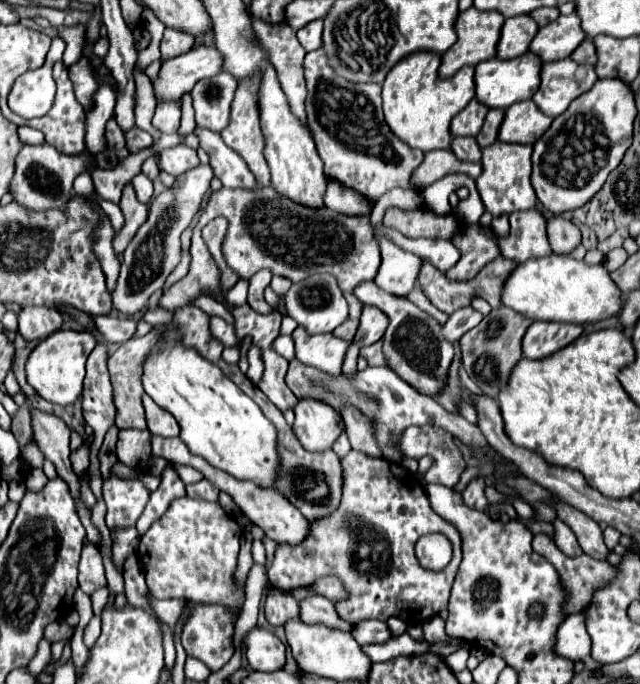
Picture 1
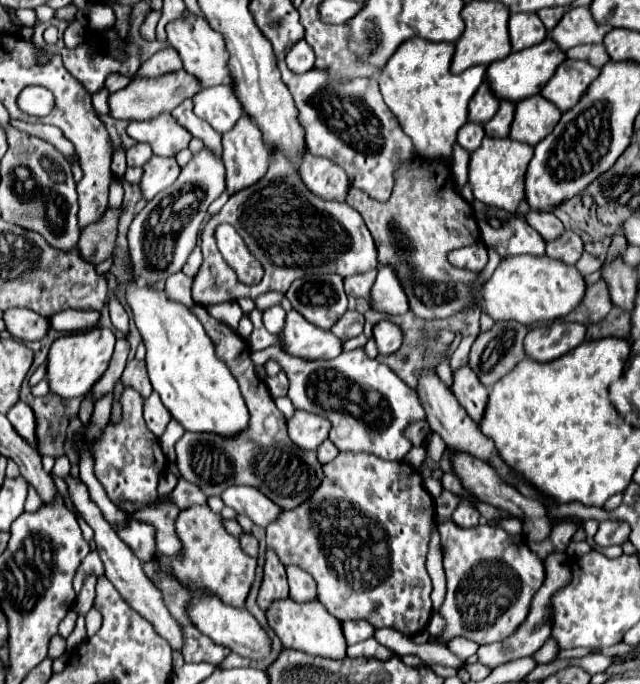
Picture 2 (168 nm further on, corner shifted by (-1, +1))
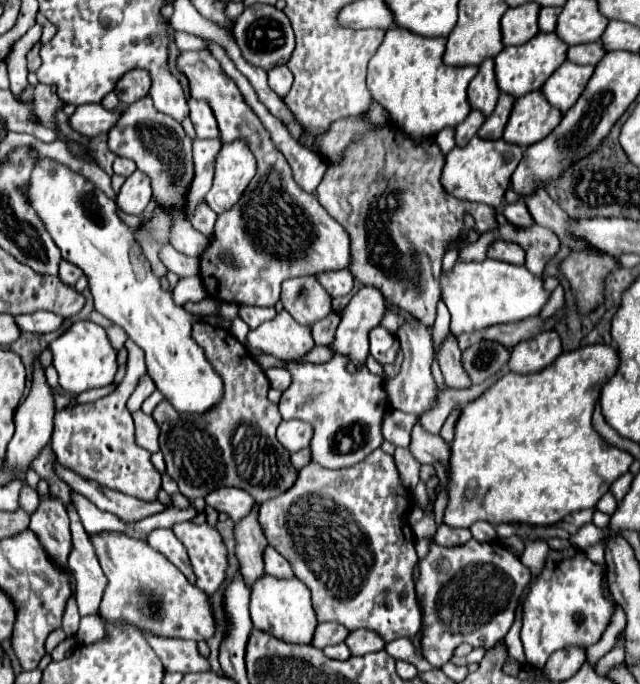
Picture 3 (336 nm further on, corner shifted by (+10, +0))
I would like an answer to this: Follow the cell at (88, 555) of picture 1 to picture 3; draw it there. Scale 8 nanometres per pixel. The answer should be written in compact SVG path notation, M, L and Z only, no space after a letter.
M70 596L66 602L64 616L62 616L62 630L66 632L66 636L74 636L78 632L78 622L80 622L78 606L76 606L76 600Z

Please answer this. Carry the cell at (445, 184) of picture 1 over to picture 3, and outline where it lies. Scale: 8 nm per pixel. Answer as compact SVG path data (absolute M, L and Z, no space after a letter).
M392 26L386 30L386 38L382 46L368 64L366 84L372 98L390 114L392 122L398 126L398 130L404 130L408 138L434 138L444 128L456 128L470 112L466 100L466 88L474 78L474 74L478 72L478 66L462 66L462 68L444 66L442 62L444 44L446 38L424 38L408 30L402 30L398 26Z

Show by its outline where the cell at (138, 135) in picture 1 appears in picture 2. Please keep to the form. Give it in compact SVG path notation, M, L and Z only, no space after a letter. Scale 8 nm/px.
M133 145L127 151L127 165L129 167L143 167L151 155L153 153L151 153L151 149L147 149L147 145Z

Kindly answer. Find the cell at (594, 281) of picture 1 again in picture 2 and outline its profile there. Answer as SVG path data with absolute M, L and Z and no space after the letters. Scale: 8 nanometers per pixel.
M515 255L501 259L491 279L481 287L481 311L493 321L517 321L531 325L535 321L565 317L581 303L583 293L585 281L575 267L545 255Z

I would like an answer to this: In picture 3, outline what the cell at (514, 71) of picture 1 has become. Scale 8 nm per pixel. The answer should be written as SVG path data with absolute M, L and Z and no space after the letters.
M538 32L534 38L530 38L522 46L504 48L494 58L498 88L502 92L506 92L506 94L512 94L514 98L524 96L528 92L534 92L534 90L540 90L542 84L550 78L550 74L566 60L566 50L568 50L568 46L554 32L550 32L550 34Z

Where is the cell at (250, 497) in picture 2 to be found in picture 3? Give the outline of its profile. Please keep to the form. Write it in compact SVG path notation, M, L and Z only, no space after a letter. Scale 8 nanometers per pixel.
M220 488L220 490L214 490L204 500L214 510L228 514L234 522L238 522L240 518L248 516L252 512L254 504L256 504L250 494L246 494L244 490L236 490L236 488Z

